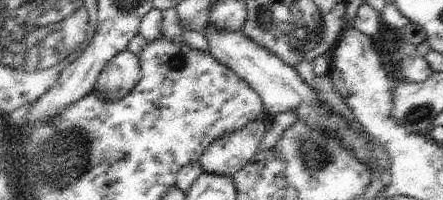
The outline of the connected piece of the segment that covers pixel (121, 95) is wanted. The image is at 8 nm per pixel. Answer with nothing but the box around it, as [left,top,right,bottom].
[95,49,144,101]

